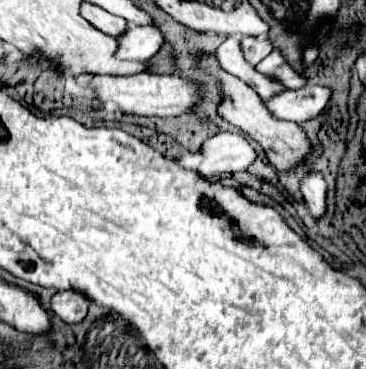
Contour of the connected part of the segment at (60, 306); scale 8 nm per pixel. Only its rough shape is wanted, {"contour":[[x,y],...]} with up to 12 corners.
{"contour":[[74,290],[56,292],[50,310],[66,324],[84,320],[90,302]]}

